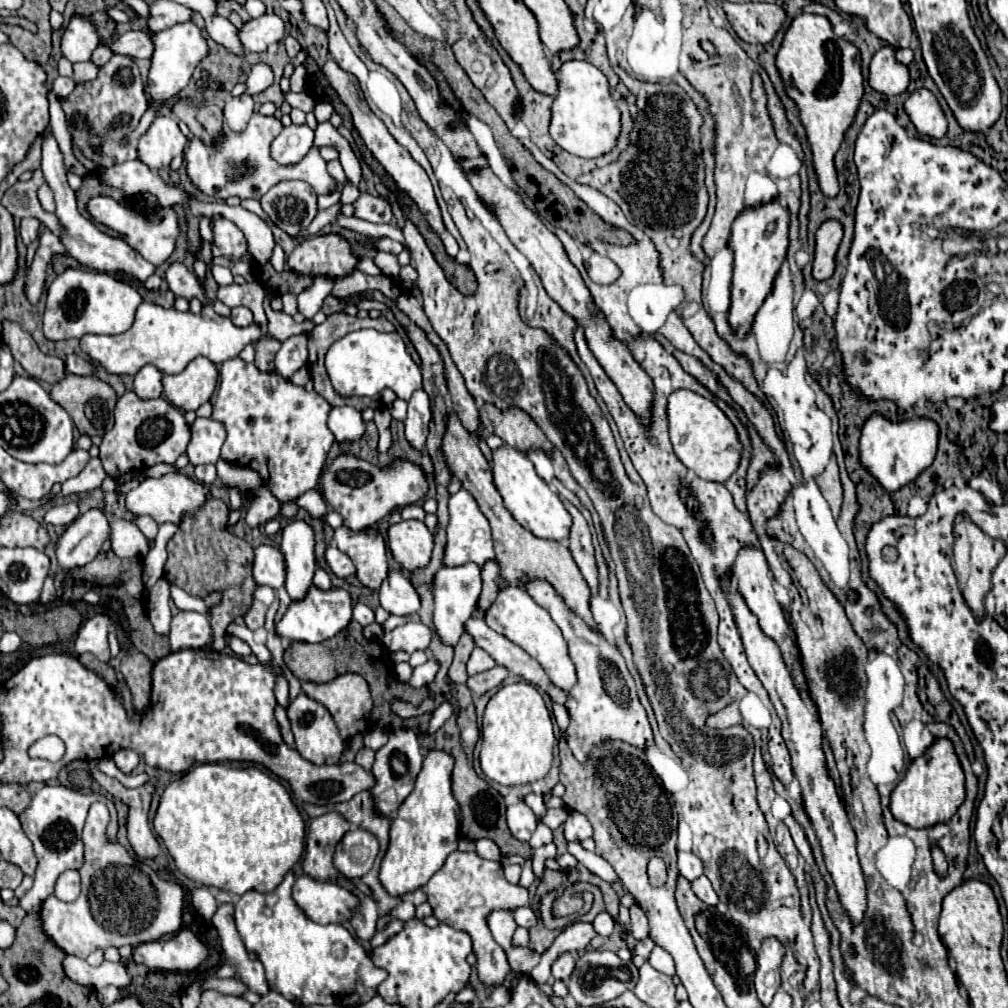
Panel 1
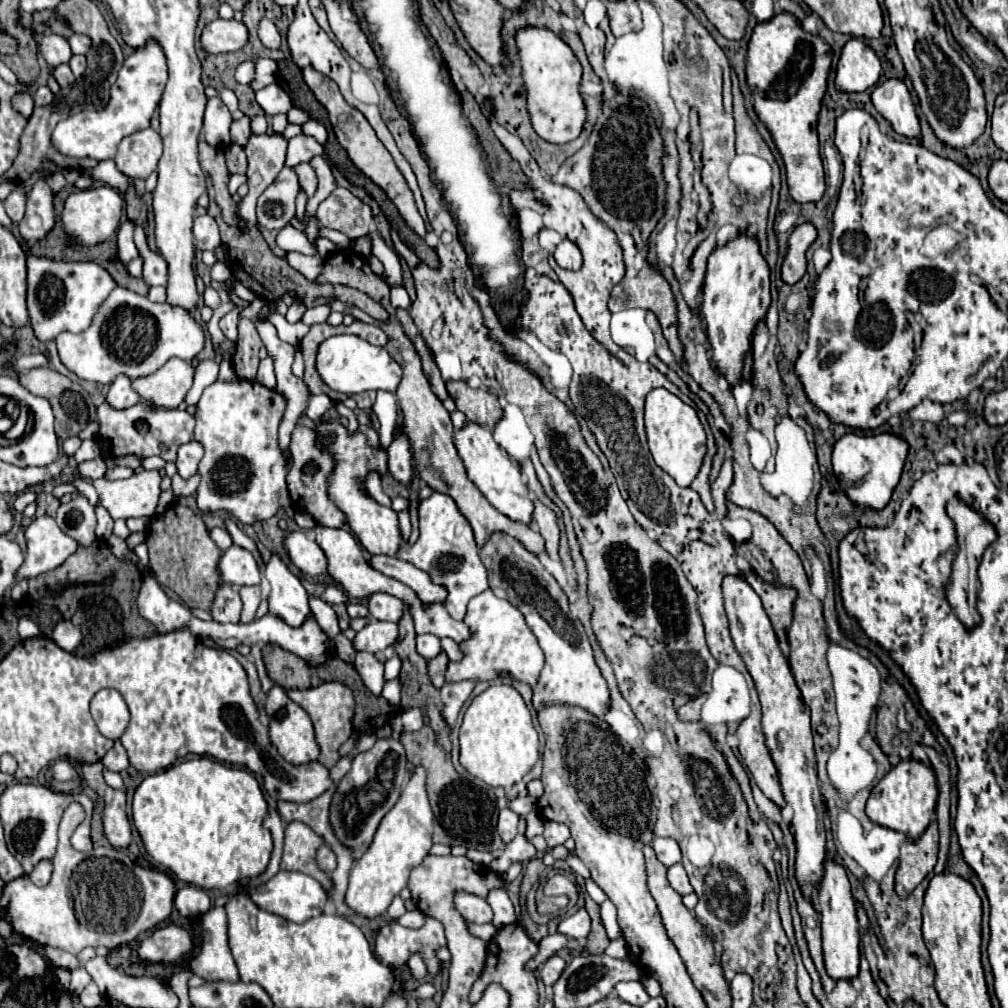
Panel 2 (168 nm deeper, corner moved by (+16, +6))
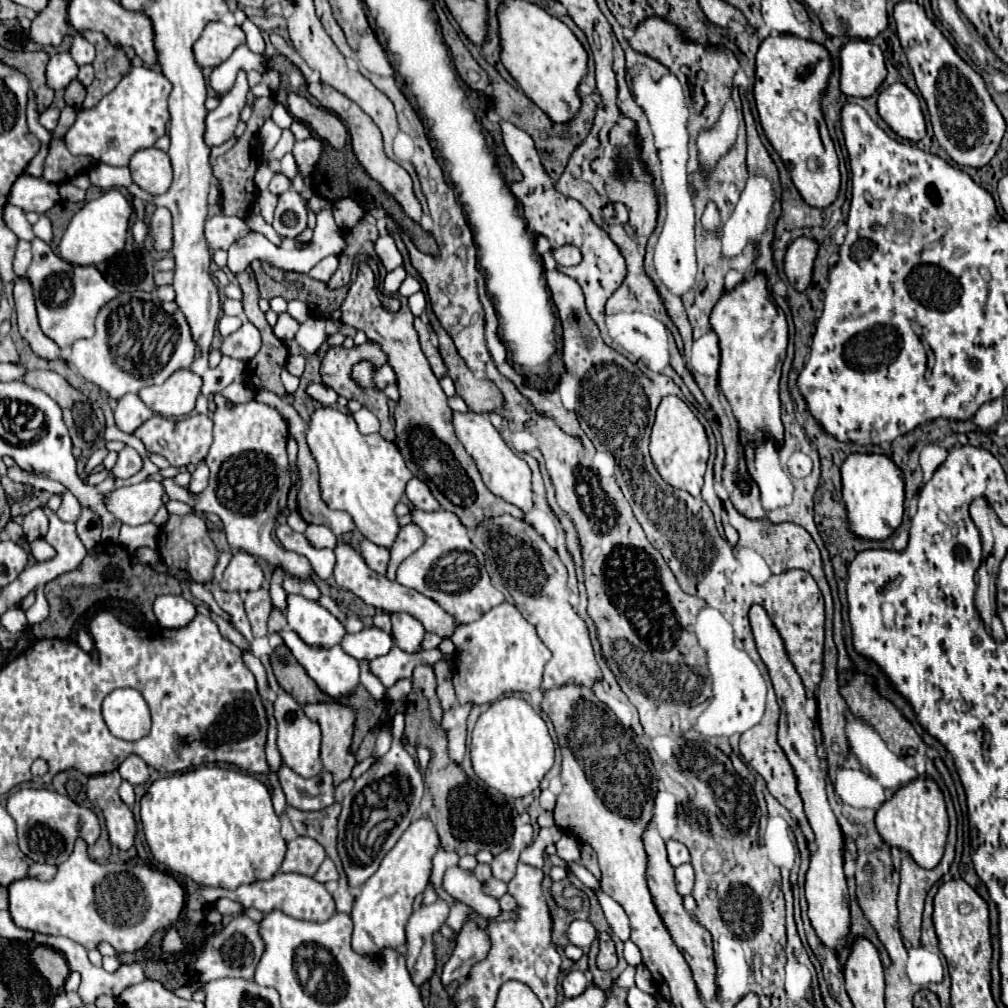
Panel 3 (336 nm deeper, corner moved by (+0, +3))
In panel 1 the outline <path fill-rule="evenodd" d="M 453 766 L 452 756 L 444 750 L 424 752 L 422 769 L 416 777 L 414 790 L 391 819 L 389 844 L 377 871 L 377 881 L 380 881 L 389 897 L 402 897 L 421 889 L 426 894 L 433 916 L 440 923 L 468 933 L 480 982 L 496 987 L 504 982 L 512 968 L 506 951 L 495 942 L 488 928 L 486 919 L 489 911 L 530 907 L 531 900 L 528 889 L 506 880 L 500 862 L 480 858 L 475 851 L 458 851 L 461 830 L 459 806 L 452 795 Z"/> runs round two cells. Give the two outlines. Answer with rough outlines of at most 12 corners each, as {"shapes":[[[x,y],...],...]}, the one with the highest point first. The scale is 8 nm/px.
{"shapes":[[[424,752],[377,871],[422,889],[458,848],[452,756]],[[475,851],[448,855],[421,890],[440,923],[468,933],[480,982],[512,968],[489,911],[530,907],[528,889]]]}

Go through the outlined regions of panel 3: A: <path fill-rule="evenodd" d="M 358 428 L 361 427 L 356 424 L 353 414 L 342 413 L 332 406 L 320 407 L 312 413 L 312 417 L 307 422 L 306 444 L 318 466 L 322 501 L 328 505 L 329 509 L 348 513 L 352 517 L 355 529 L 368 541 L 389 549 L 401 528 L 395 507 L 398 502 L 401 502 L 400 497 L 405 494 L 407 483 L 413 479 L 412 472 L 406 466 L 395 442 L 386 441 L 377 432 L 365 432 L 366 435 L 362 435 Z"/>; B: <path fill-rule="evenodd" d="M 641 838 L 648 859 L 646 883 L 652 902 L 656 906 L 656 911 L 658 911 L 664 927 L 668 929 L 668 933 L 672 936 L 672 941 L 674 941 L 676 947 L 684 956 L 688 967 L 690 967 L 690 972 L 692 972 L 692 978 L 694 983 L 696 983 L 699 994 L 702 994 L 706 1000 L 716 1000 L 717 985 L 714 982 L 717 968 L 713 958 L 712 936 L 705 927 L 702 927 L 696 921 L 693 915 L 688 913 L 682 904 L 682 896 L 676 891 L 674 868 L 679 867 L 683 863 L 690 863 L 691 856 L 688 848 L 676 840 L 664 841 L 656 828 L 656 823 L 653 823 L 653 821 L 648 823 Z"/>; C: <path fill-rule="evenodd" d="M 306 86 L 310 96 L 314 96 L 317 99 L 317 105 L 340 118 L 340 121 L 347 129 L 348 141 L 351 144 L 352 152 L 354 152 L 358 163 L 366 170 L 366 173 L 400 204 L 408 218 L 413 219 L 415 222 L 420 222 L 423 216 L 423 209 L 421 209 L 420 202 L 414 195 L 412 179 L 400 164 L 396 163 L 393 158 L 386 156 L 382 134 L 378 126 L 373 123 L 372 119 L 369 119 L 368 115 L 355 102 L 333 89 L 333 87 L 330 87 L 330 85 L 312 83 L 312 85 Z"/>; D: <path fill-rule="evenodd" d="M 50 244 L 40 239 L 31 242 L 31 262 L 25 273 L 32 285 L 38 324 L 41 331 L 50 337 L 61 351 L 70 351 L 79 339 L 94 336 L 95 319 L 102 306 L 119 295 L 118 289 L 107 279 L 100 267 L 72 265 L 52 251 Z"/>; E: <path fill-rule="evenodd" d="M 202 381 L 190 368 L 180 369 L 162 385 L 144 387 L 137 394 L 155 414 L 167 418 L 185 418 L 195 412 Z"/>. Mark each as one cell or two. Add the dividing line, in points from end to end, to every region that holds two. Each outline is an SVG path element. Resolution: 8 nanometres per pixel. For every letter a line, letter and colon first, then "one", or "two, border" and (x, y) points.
A: one
B: two, border (665, 841), (667, 861), (673, 868)
C: one
D: one
E: one

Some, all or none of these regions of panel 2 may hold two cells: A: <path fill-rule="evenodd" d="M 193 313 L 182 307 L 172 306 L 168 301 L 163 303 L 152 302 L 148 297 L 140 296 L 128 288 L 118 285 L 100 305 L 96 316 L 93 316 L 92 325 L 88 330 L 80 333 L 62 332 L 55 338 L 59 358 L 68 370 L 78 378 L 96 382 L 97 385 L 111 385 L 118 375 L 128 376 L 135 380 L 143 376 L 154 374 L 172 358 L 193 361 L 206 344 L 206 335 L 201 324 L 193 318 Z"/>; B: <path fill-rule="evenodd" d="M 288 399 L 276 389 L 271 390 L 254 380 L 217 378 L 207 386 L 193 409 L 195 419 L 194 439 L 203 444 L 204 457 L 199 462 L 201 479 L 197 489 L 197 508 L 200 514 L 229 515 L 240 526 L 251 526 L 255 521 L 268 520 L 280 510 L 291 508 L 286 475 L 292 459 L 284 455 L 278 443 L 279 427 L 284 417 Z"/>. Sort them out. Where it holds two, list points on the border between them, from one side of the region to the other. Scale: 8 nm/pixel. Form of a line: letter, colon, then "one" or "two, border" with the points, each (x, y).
A: one
B: one

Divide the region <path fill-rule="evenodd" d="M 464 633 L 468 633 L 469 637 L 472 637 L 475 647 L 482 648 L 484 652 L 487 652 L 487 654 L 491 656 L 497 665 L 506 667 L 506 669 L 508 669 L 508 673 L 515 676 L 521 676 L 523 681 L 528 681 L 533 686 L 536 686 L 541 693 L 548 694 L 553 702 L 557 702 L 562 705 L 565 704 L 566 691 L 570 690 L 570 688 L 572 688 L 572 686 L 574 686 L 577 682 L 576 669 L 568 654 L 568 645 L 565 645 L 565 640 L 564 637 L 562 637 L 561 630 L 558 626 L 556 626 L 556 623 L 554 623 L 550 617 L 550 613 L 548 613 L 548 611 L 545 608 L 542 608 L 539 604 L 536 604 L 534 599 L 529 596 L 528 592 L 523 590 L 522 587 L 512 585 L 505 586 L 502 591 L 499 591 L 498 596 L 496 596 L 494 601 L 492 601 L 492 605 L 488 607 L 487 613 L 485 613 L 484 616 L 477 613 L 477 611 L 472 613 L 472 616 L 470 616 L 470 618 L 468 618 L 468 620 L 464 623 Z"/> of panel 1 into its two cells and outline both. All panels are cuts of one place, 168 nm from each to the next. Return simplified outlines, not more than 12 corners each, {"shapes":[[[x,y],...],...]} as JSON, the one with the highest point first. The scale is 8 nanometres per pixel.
{"shapes":[[[508,585],[483,619],[567,691],[576,669],[560,628]],[[477,611],[464,623],[472,637],[508,673],[521,676],[565,704],[540,664],[491,630]]]}

